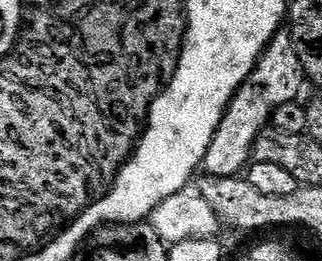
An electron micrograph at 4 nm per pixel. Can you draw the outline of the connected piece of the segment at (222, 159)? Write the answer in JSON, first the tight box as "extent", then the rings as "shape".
{"extent":[204,31,306,177],"shape":[[[288,31],[276,32],[273,41],[257,59],[257,65],[241,83],[221,116],[219,130],[215,130],[215,138],[211,138],[211,146],[205,155],[204,171],[215,177],[238,175],[250,163],[255,138],[259,138],[259,134],[270,127],[279,106],[300,97],[301,87],[306,87],[306,84],[303,62],[299,62],[299,54],[295,54],[295,42],[289,37]]]}

